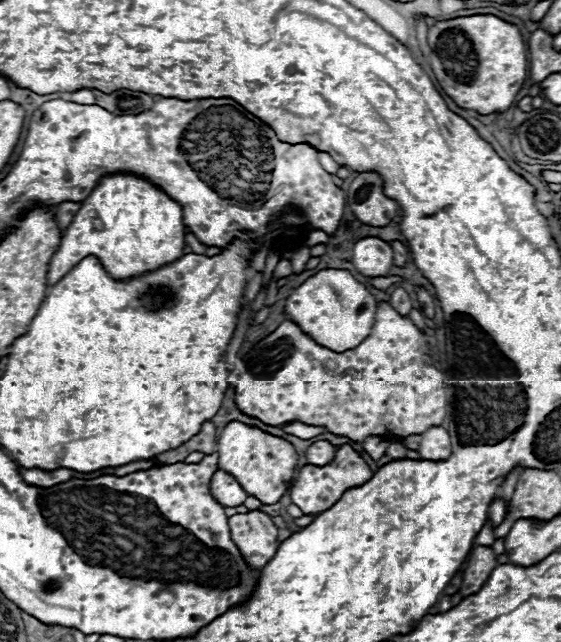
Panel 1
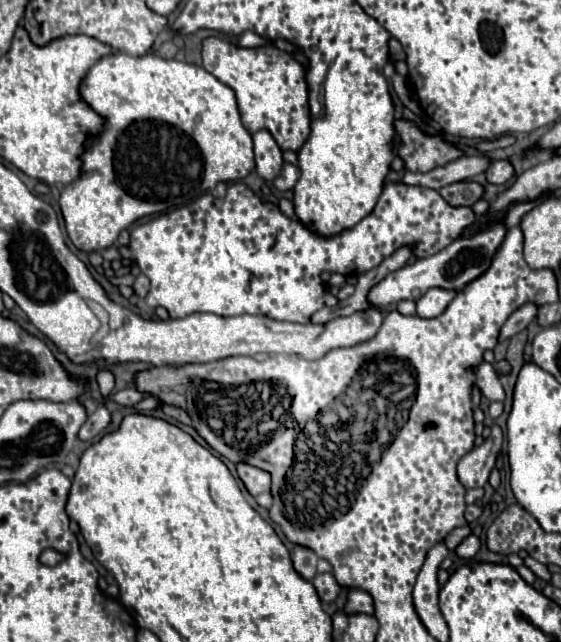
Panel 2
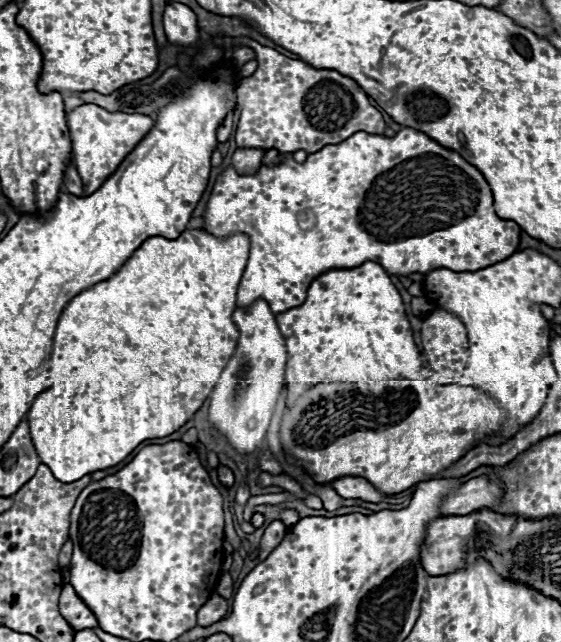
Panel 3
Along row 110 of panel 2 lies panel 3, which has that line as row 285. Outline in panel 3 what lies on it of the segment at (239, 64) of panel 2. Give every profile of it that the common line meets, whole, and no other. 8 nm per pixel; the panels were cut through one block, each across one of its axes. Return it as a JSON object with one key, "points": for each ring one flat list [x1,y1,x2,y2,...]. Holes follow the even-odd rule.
{"points":[[404,128,392,138,356,132,354,136,350,136,348,140,344,140,340,144,330,144,314,154,308,154,304,164,294,162,292,154,282,154,282,162,278,166,260,166,258,174,254,174,254,176,240,176,230,166,218,176,218,180,214,184,214,190,210,194,210,200,208,200,208,206,204,212,204,228,208,228,208,232,212,232,214,236,230,236,232,232,246,232,250,236,250,258,248,258,248,266,246,266,244,276,238,286,236,304,240,308,246,308,254,300,262,298,270,304,274,314,280,314,280,312,286,312,288,308,304,304,308,284,312,284,312,280,316,280,316,276,320,276,320,272,326,272,328,268,356,268,364,262,376,262,392,276,428,274,436,268,448,268,454,272,478,272,480,268,488,268,492,264,506,260,508,256,512,256,518,250,518,244,520,244,520,226,516,222,502,220,494,214,492,192,490,192,490,186,484,180,484,176,476,168,472,168,472,164,468,164,462,156,436,144,424,132,414,130,414,128]]}

